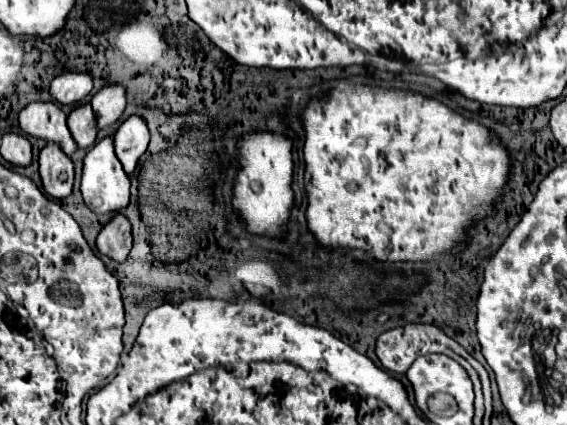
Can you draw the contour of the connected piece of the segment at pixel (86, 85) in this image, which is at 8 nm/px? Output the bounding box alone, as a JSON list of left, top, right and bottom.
[50,72,92,106]

